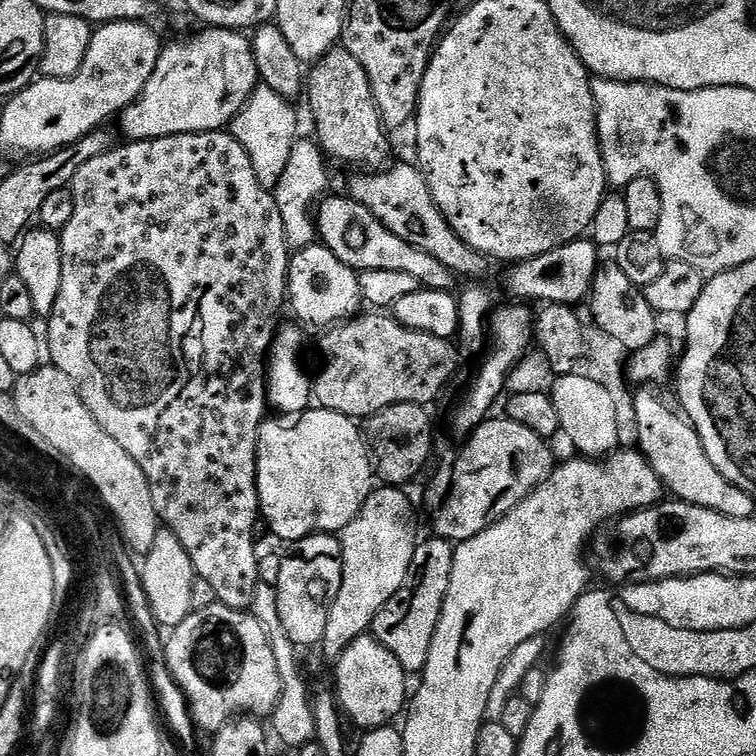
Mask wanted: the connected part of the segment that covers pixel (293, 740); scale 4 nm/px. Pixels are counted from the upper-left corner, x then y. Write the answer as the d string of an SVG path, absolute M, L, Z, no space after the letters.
M261 584L254 596L254 602L250 609L252 616L258 618L262 630L266 630L266 638L270 638L270 646L274 650L274 658L278 662L280 675L284 677L284 689L280 695L280 701L270 714L271 731L288 748L299 750L313 743L316 738L316 726L314 724L314 710L312 709L312 696L308 692L308 684L300 673L300 664L296 661L297 645L290 642L286 630L282 630L282 618L278 618L278 594L271 584Z

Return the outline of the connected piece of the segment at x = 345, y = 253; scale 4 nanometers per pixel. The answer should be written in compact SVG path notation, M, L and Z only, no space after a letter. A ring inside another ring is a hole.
M325 195L319 201L314 212L316 230L319 239L325 248L330 249L346 266L355 268L357 273L366 270L402 270L405 274L410 274L413 278L418 278L418 282L425 288L452 292L458 277L455 272L438 262L434 254L426 254L410 242L402 242L398 234L390 234L386 226L366 206L352 199L351 195L344 196Z

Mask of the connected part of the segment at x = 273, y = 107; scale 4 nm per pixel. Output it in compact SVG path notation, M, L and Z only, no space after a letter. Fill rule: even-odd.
M259 85L255 91L252 92L251 98L248 100L246 107L232 120L230 131L236 141L250 154L251 164L258 173L258 180L262 182L264 188L272 190L276 187L277 182L288 164L291 150L298 139L298 118L295 110L290 106L291 101L280 94L273 88Z

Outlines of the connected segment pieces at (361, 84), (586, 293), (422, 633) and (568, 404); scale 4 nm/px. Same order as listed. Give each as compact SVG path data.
M337 46L315 61L306 80L307 96L312 116L316 119L314 136L325 157L332 159L333 156L344 164L353 164L356 170L380 170L389 163L389 133L380 117L370 78L354 54Z
M581 238L571 240L569 244L558 246L554 250L546 250L546 254L538 254L529 260L517 260L504 276L504 288L509 297L520 302L540 300L545 304L570 304L576 306L589 299L596 270L602 263L601 249L595 240Z
M439 538L421 539L414 550L413 561L401 588L378 611L371 625L371 635L376 637L409 674L423 673L426 658L430 658L430 642L442 618L446 590L450 590L450 570L454 570L454 548L449 541Z
M569 373L556 380L550 395L558 409L561 431L579 451L577 453L597 460L614 452L620 444L617 397L586 374Z

